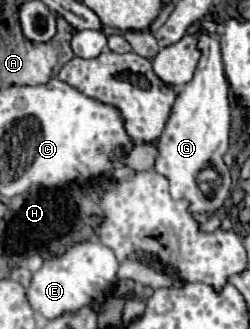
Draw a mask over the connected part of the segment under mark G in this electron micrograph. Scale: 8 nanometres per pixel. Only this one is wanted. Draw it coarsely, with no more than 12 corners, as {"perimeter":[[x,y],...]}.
{"perimeter":[[200,34],[154,170],[194,214],[218,210],[230,102],[220,44]]}

